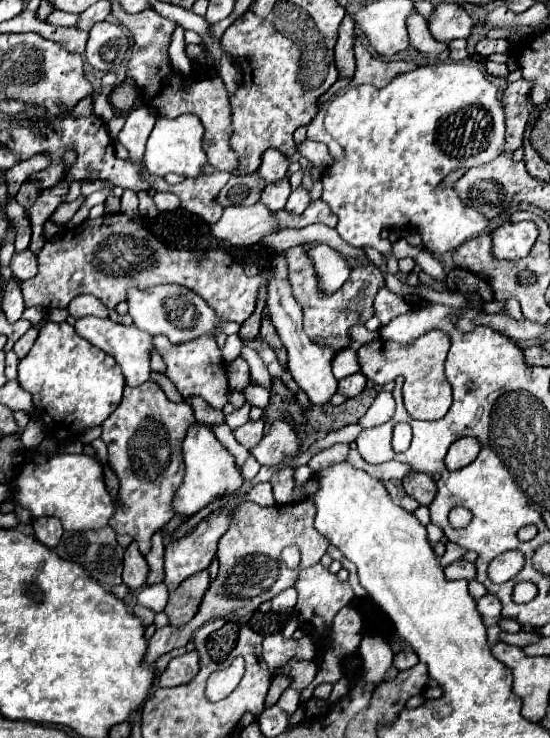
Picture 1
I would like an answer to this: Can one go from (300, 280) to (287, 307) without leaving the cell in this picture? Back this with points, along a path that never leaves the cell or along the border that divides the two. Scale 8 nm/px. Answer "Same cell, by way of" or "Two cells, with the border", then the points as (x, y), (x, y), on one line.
Two cells, with the border (285, 252), (288, 279), (292, 286), (294, 299), (302, 308), (303, 328), (306, 335), (313, 342), (333, 347), (337, 352)

